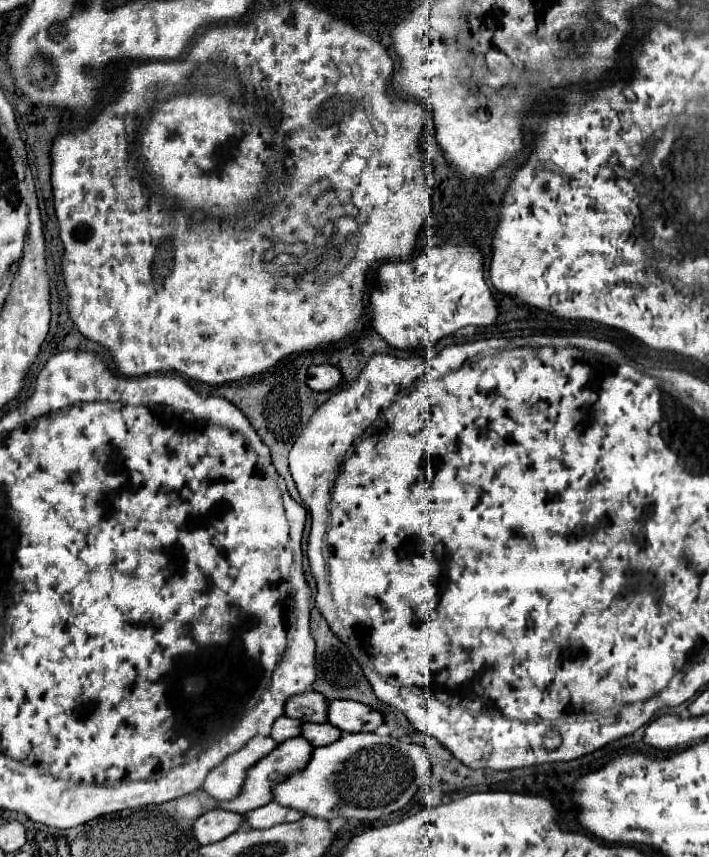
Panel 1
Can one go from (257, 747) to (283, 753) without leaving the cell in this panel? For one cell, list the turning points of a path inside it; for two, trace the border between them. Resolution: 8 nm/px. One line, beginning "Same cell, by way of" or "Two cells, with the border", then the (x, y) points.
Two cells, with the border (219, 802), (234, 800), (240, 794), (240, 790), (244, 785), (246, 770), (250, 766), (257, 764), (264, 756), (268, 756), (278, 746), (278, 743)

